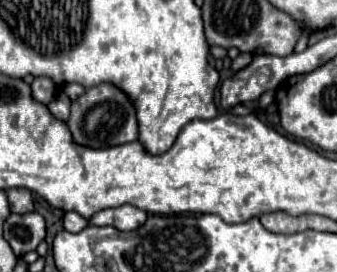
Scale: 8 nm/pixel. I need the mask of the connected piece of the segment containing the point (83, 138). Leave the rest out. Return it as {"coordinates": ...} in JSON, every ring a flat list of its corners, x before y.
{"coordinates":[[109,83,91,87,77,101,73,101,67,127,77,145,91,147,91,149,103,149,111,145,125,145,125,143,137,141,135,109,123,91,119,95,119,89]]}

